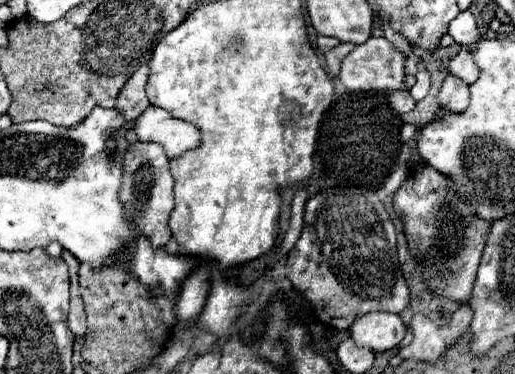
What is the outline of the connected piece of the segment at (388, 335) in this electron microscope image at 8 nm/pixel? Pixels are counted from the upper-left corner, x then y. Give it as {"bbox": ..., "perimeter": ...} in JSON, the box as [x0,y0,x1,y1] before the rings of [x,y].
{"bbox":[349,312,405,352],"perimeter":[[[371,312],[355,320],[349,332],[359,348],[385,352],[399,346],[399,342],[405,336],[405,324],[397,314]]]}

